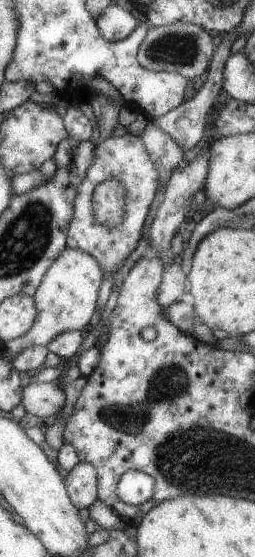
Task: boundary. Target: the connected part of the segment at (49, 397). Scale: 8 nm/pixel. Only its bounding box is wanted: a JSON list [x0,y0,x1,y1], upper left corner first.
[20,381,65,418]

